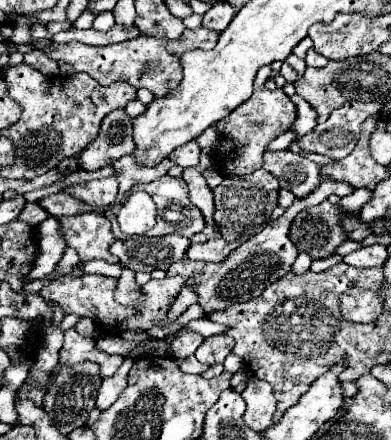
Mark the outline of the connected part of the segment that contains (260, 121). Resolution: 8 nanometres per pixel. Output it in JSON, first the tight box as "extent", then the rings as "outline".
{"extent":[212,66,296,176],"outline":[[[264,66],[258,70],[256,74],[256,80],[254,80],[254,94],[250,96],[248,102],[240,104],[234,112],[230,112],[224,120],[216,122],[212,128],[220,134],[220,138],[224,140],[230,140],[234,144],[234,150],[226,152],[220,156],[220,168],[226,176],[244,176],[244,174],[250,174],[254,170],[258,170],[262,166],[262,156],[266,152],[266,144],[270,140],[274,140],[276,136],[280,136],[282,132],[286,132],[292,122],[294,122],[294,116],[296,116],[296,106],[290,102],[290,98],[280,90],[276,88],[274,92],[270,92],[264,82],[272,76],[272,68],[270,66]]]}

